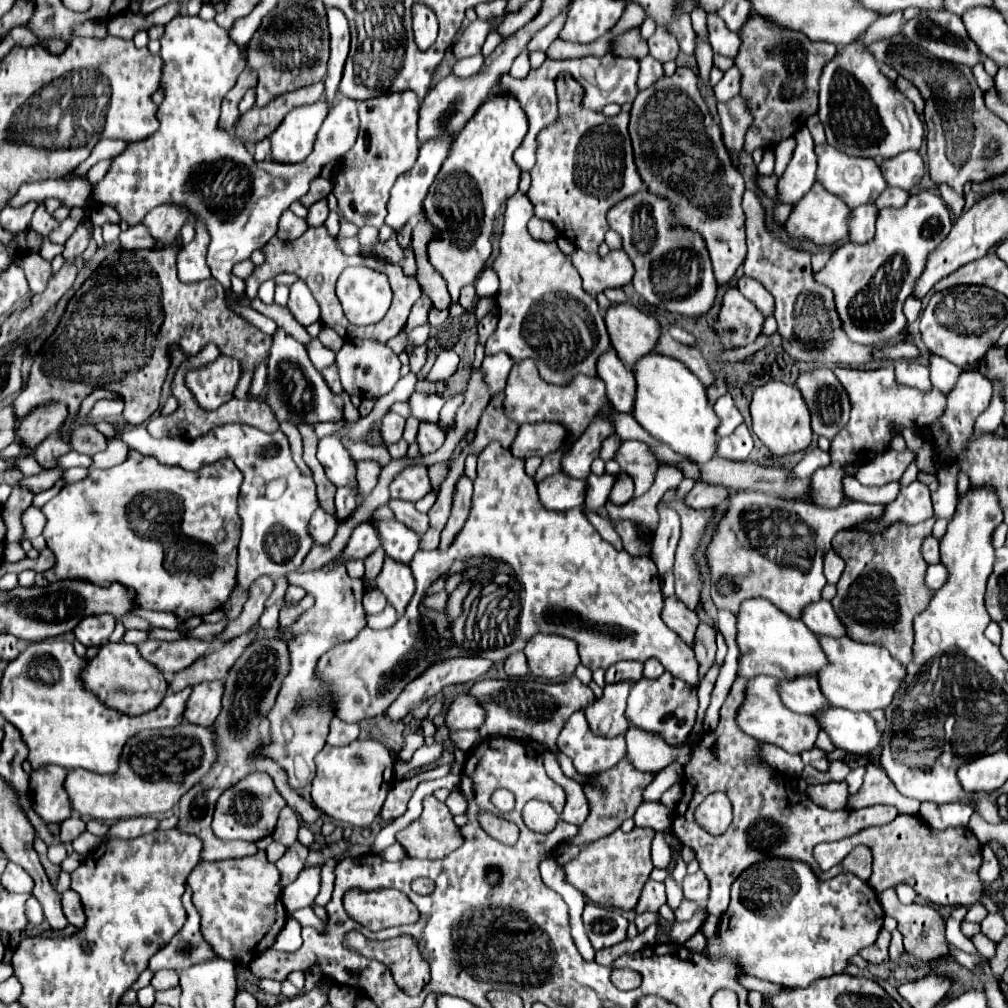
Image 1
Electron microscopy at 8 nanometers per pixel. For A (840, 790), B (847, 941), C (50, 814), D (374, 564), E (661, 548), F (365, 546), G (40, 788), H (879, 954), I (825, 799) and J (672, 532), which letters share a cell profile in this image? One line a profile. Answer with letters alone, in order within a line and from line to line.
A I
B
C G
D
E J
F
H

